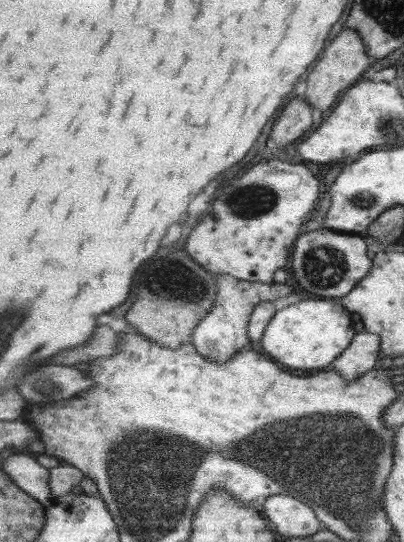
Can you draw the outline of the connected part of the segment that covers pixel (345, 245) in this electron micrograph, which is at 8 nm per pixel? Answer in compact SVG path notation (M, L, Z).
M325 227L307 231L294 240L288 264L292 270L291 278L305 295L336 301L350 292L372 267L366 251L360 234L339 233Z

